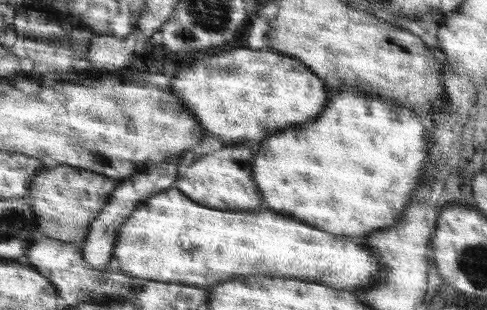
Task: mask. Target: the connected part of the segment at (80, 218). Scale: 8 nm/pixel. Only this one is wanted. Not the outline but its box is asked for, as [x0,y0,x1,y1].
[26,164,116,245]

